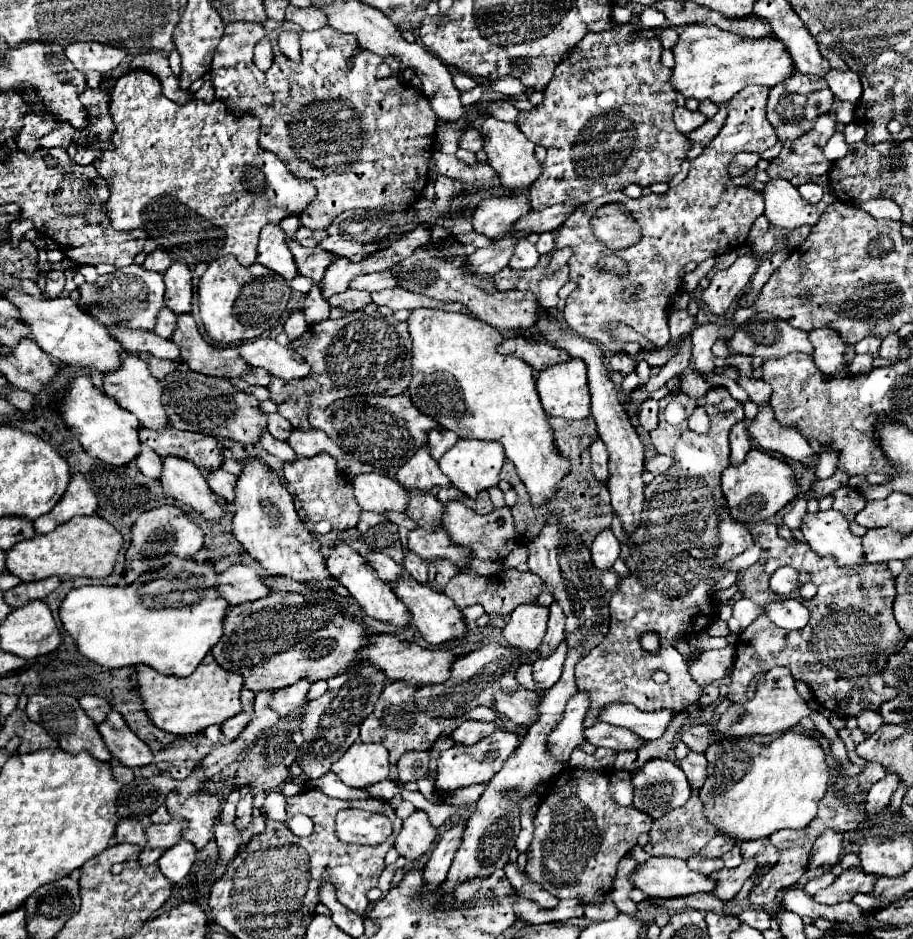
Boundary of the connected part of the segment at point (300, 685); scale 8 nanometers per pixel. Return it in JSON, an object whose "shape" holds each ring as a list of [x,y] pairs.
{"shape":[[[300,679],[294,685],[288,685],[284,689],[278,689],[276,691],[276,699],[272,701],[272,709],[276,713],[280,713],[282,717],[294,713],[296,709],[300,709],[306,703],[308,689],[310,689],[310,681],[308,679]]]}

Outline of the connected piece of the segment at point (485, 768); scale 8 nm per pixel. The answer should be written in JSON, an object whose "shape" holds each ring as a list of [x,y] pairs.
{"shape":[[[502,729],[494,731],[486,739],[480,739],[480,743],[474,743],[468,747],[462,743],[452,745],[450,749],[440,753],[436,789],[438,791],[454,791],[460,787],[468,787],[472,783],[488,783],[494,777],[494,773],[498,773],[502,769],[502,763],[514,753],[516,747],[518,747],[518,735],[502,731]]]}

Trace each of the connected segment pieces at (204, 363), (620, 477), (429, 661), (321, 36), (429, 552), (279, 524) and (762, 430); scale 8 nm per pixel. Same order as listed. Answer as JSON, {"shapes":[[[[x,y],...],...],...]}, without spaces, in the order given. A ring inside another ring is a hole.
{"shapes":[[[[180,313],[176,317],[178,323],[170,341],[180,347],[180,357],[188,363],[192,371],[224,379],[240,377],[244,371],[250,371],[250,367],[242,363],[236,345],[230,345],[228,349],[218,349],[204,341],[190,313]]],[[[546,311],[540,313],[538,321],[534,323],[534,331],[540,333],[548,343],[552,343],[560,349],[566,349],[570,357],[578,357],[586,363],[588,387],[590,387],[590,395],[592,395],[590,411],[592,411],[594,421],[598,423],[598,435],[606,443],[608,453],[610,453],[608,491],[610,491],[612,507],[614,507],[614,513],[622,519],[622,525],[624,525],[626,533],[630,535],[632,529],[638,527],[638,523],[640,523],[640,511],[642,511],[642,503],[644,503],[644,493],[642,493],[644,481],[640,477],[640,473],[644,471],[644,447],[640,443],[640,437],[638,437],[636,429],[632,427],[632,423],[628,423],[628,415],[624,415],[624,407],[620,405],[620,393],[618,393],[614,381],[610,379],[610,371],[604,367],[602,349],[594,341],[588,341],[588,339],[578,337],[578,335],[570,333],[568,329],[564,329]]],[[[376,635],[372,641],[364,647],[360,653],[364,663],[372,663],[386,671],[388,679],[408,679],[408,683],[418,683],[418,685],[432,685],[432,683],[444,683],[450,673],[452,673],[452,663],[458,659],[450,649],[422,649],[416,645],[416,641],[400,641],[396,635]]],[[[234,21],[234,23],[228,23],[226,25],[226,33],[216,49],[216,55],[214,55],[214,61],[212,61],[212,69],[210,69],[210,75],[212,75],[212,85],[214,85],[214,91],[216,91],[216,97],[218,99],[224,99],[228,103],[228,107],[236,113],[242,113],[242,111],[252,111],[260,121],[262,121],[262,127],[260,127],[260,147],[266,149],[266,151],[272,151],[276,153],[288,167],[288,171],[294,175],[294,177],[300,177],[300,179],[306,179],[310,181],[314,187],[316,187],[316,199],[302,211],[300,215],[300,221],[302,225],[306,225],[308,229],[326,229],[328,223],[348,211],[348,209],[358,209],[358,207],[364,207],[364,209],[384,209],[384,211],[406,211],[410,209],[422,195],[426,183],[428,183],[428,163],[432,159],[432,151],[434,151],[434,131],[436,131],[436,115],[432,115],[432,109],[430,109],[430,103],[428,99],[424,97],[424,93],[420,89],[414,89],[410,85],[404,85],[398,77],[396,77],[396,59],[394,57],[380,57],[380,55],[372,55],[372,51],[364,51],[360,49],[360,45],[356,43],[356,37],[354,35],[348,35],[348,33],[340,33],[336,29],[332,29],[330,25],[318,29],[318,31],[304,31],[300,25],[296,23],[284,23],[280,29],[264,29],[262,23],[248,23],[248,21]],[[282,31],[296,31],[298,37],[300,37],[300,47],[302,47],[302,61],[300,63],[294,63],[290,61],[286,55],[280,53],[280,49],[276,47],[278,45],[278,35]],[[262,37],[268,37],[274,45],[274,63],[268,71],[260,71],[254,63],[252,63],[252,49],[254,45],[262,39]],[[380,63],[388,63],[392,67],[392,75],[386,77],[386,79],[378,79],[376,77],[376,69]]],[[[416,527],[416,529],[408,531],[408,549],[416,551],[426,561],[432,561],[434,557],[446,557],[456,567],[460,561],[470,557],[468,549],[462,549],[462,547],[448,543],[448,535],[444,529],[428,531],[424,527]]],[[[260,457],[242,459],[242,473],[236,481],[236,497],[234,497],[234,517],[232,517],[232,533],[242,543],[244,551],[258,559],[266,569],[266,575],[286,575],[296,581],[322,581],[330,585],[326,579],[326,563],[320,551],[320,543],[312,537],[312,533],[298,519],[294,509],[292,495],[280,483],[276,471],[268,469],[268,465]]],[[[768,403],[758,405],[758,415],[754,421],[750,421],[748,433],[764,451],[778,451],[788,459],[808,463],[814,455],[812,447],[798,431],[784,429],[776,423]]]]}

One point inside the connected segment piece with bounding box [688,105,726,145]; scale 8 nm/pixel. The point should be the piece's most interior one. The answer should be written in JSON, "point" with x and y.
{"point":[705,133]}

